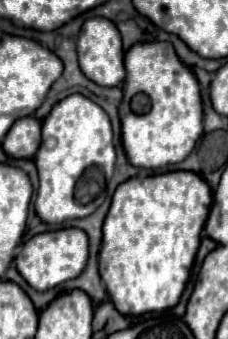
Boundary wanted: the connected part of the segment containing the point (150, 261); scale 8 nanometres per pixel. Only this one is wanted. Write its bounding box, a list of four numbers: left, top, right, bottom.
[100,171,212,315]

